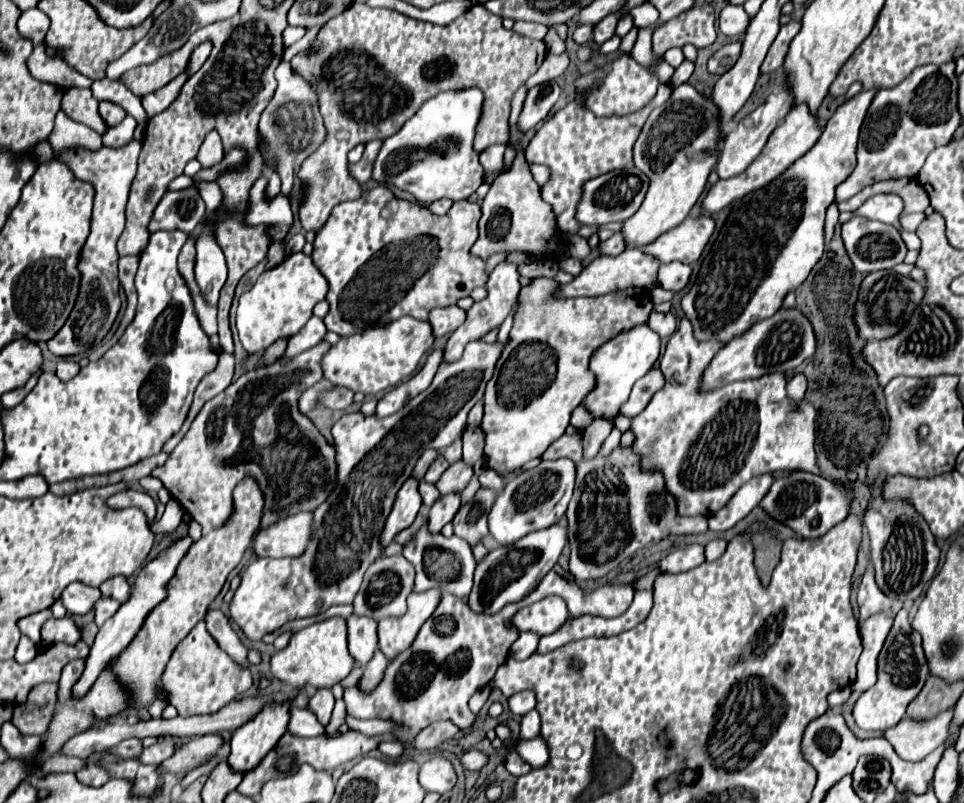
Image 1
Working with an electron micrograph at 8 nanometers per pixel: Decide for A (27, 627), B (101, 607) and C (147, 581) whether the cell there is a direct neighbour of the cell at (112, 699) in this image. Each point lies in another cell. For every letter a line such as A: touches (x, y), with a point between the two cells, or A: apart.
A: apart
B: apart
C: touches (79, 678)

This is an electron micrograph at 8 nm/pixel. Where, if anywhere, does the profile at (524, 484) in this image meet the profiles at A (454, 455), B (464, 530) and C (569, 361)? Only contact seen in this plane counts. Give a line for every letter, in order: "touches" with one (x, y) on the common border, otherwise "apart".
A: apart
B: touches (493, 503)
C: touches (515, 473)

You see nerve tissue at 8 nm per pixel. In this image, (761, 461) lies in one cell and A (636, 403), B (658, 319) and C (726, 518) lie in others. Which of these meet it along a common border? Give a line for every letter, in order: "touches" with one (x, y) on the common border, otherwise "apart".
A: touches (655, 393)
B: touches (675, 329)
C: touches (739, 489)

